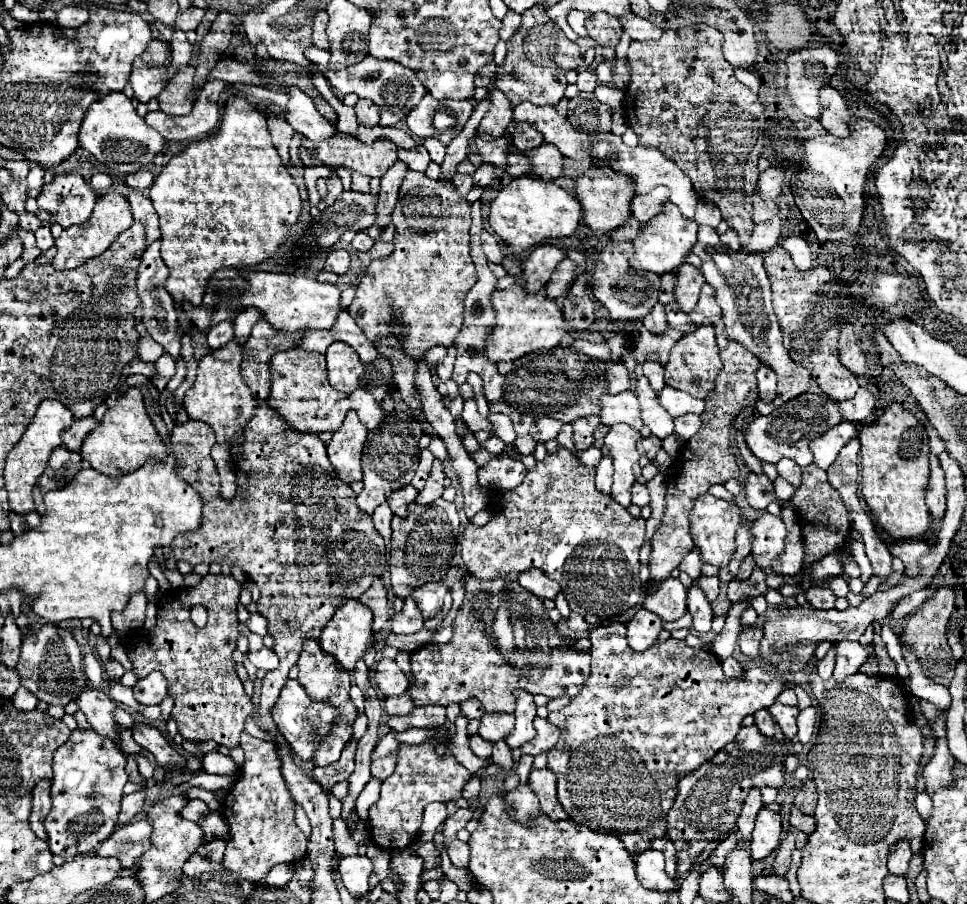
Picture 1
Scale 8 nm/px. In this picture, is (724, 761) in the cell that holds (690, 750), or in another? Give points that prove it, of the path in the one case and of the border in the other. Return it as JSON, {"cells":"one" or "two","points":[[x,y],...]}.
{"cells":"two","points":[[684,777],[688,773],[700,768],[711,758],[714,758],[715,754],[718,754],[727,744],[730,744],[736,736]]}

